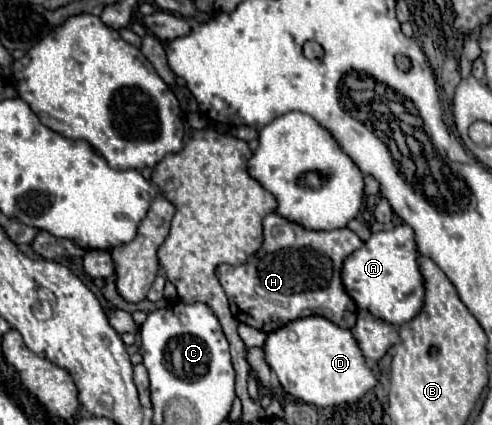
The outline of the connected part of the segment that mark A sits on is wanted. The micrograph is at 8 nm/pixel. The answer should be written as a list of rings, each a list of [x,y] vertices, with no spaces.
[[[400,224],[394,230],[374,232],[360,250],[344,260],[342,282],[358,308],[366,308],[394,326],[410,322],[424,306],[424,278],[418,266],[414,230],[408,224]]]

